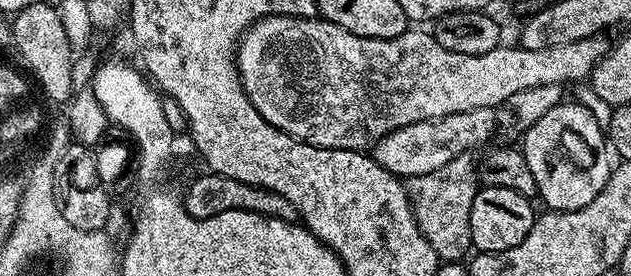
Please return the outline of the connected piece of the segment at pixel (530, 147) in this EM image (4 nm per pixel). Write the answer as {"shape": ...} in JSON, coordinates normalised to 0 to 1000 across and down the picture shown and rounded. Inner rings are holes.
{"shape":[[[894,370],[876,384],[870,413],[851,428],[851,442],[840,449],[830,478],[835,482],[829,493],[826,547],[832,587],[838,587],[838,616],[845,616],[845,645],[854,678],[853,721],[861,721],[872,764],[921,761],[933,746],[933,732],[940,732],[946,703],[952,703],[952,688],[962,670],[962,649],[971,620],[971,580],[965,562],[965,511],[959,489],[957,453],[927,380]]]}

